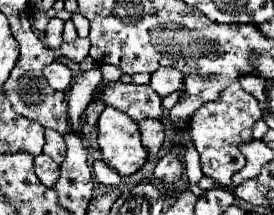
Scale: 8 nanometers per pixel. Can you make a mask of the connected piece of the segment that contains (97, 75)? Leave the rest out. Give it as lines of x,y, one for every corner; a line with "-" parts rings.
91,69
81,73
79,77
73,79
73,85
69,89
69,121
71,127
77,131
81,127
81,115
85,111
85,107
91,101
93,89
97,85
101,85
101,71
99,69

